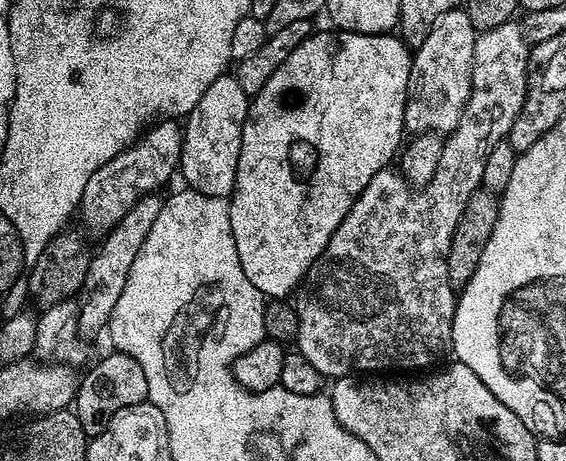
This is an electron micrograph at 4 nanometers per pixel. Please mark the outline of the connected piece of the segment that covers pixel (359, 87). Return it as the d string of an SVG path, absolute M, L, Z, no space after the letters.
M327 28L321 32L313 32L286 60L276 69L274 76L266 80L262 92L258 92L251 99L248 115L242 128L242 148L238 152L238 172L236 183L232 189L232 196L228 202L230 212L230 232L234 232L234 248L238 248L238 260L242 264L242 272L246 272L246 280L258 288L258 292L272 300L284 300L289 297L304 281L304 275L314 264L314 260L326 248L330 236L342 224L342 220L356 203L356 198L364 191L366 184L374 180L378 171L385 169L388 162L397 157L402 146L400 134L405 133L404 109L408 103L408 87L412 80L412 59L409 47L395 33L387 34L359 34L346 32L335 28Z

